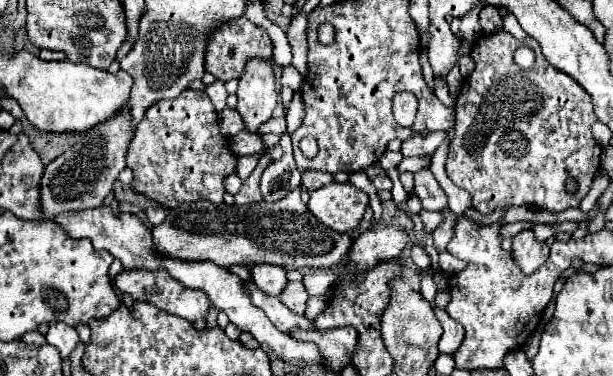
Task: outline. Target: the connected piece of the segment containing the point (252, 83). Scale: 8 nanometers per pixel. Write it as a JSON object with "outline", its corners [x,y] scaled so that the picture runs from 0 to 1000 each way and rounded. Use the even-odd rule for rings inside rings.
{"outline":[[[409,160],[390,207],[387,239],[387,298],[396,314],[403,351],[419,351],[432,330],[452,277],[449,202],[442,160]]]}

